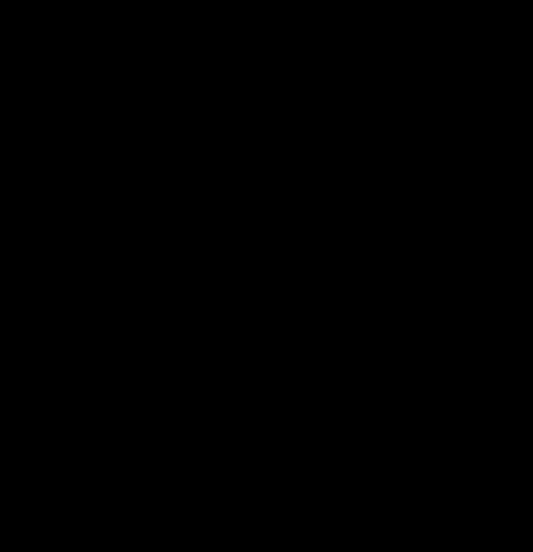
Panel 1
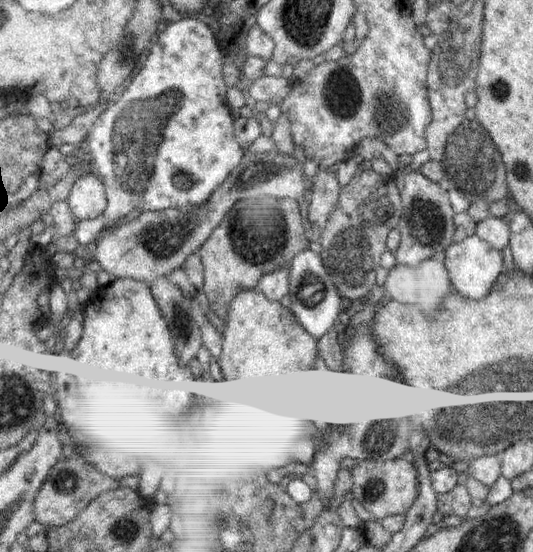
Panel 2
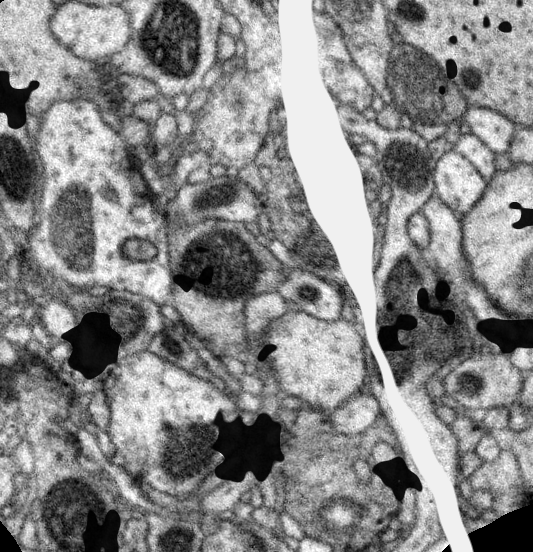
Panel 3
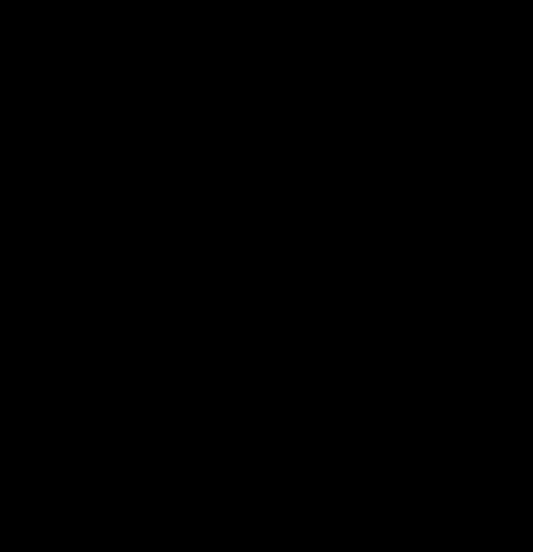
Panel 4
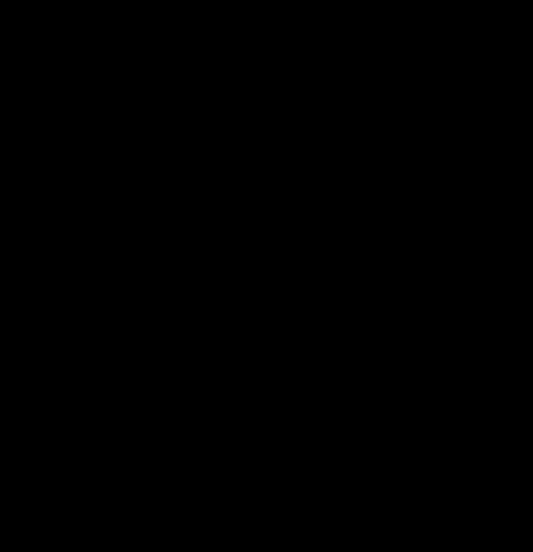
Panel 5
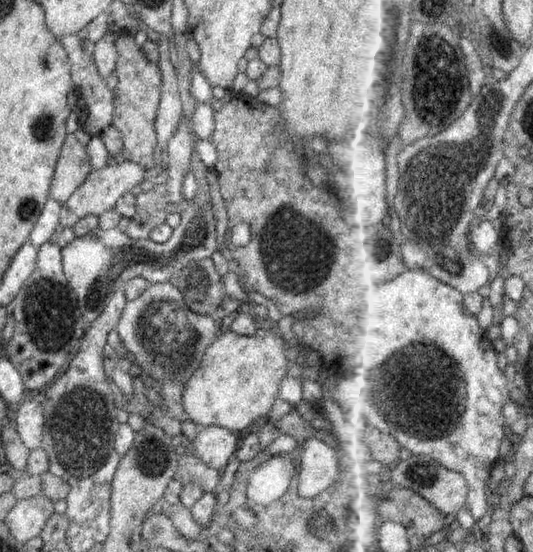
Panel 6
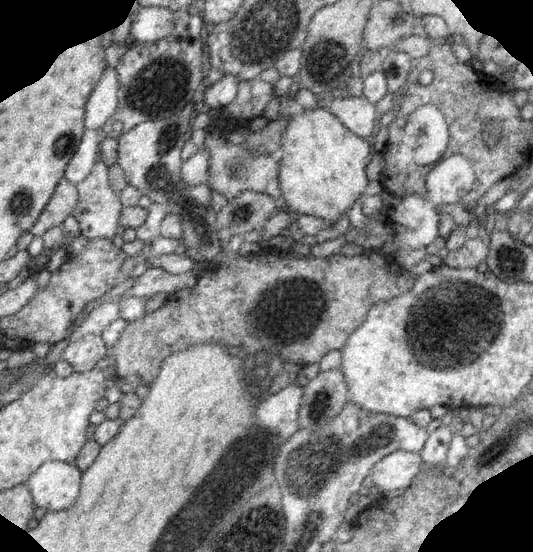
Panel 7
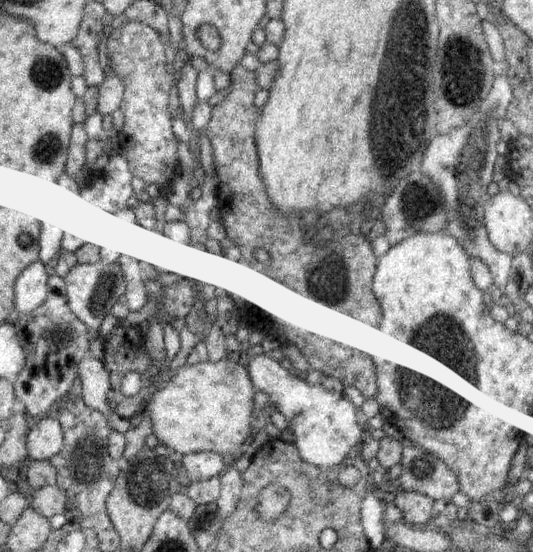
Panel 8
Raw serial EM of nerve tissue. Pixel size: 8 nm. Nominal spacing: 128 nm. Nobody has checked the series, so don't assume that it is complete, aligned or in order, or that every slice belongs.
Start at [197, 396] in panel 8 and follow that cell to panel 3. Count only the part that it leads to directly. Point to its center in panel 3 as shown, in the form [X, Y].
[321, 362]

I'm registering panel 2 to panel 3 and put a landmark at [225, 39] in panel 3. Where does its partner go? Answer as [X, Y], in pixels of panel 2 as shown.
[350, 27]

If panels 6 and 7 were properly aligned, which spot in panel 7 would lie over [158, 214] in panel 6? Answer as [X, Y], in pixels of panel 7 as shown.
[153, 235]

